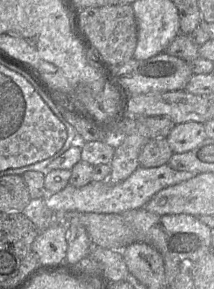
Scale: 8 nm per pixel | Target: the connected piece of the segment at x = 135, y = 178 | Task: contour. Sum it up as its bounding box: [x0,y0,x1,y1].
[22,164,195,229]

